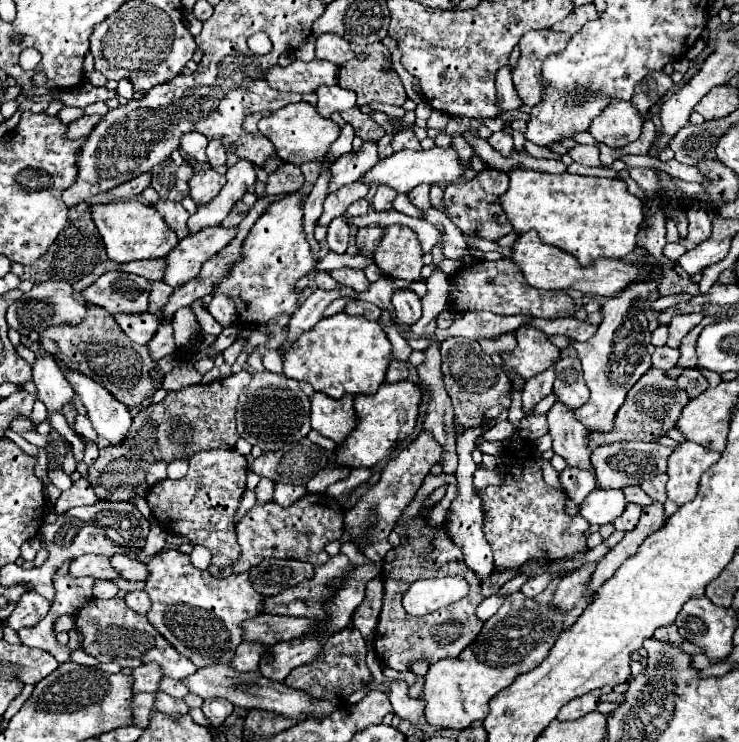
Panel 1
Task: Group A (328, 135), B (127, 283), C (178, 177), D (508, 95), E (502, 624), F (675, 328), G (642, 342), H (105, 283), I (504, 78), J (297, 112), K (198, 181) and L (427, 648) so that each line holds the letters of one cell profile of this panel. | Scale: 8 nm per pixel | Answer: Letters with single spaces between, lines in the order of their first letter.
A J
B H
C
D I
E
F
G
K
L

